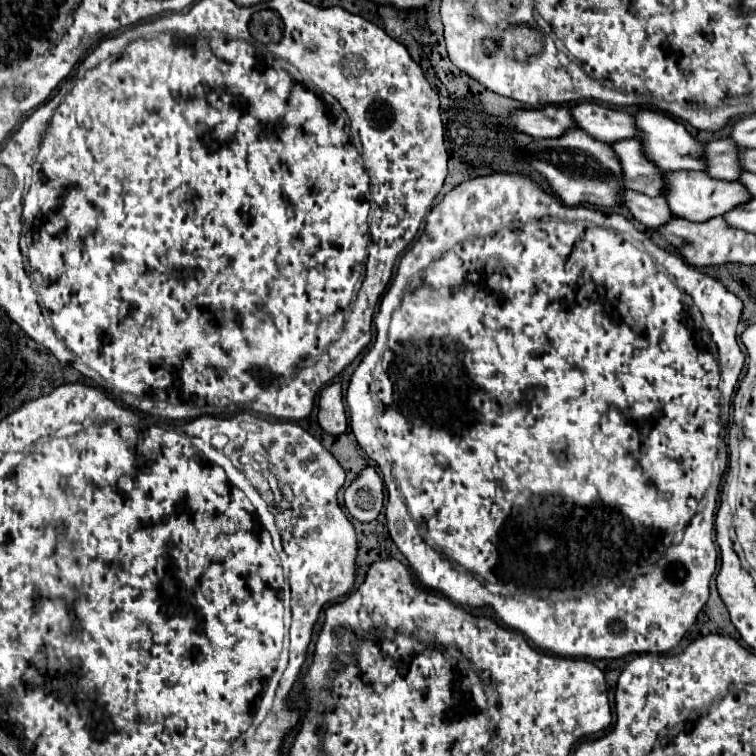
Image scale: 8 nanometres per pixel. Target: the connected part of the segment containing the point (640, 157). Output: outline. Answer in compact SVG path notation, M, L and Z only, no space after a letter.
M622 140L614 144L614 152L620 156L622 168L624 168L624 184L628 190L646 194L646 196L664 196L664 172L656 168L648 156L644 156L644 150L640 148L640 140Z

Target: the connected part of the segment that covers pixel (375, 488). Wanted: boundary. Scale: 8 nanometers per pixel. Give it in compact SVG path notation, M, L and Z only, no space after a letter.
M366 466L346 488L344 504L348 512L360 522L372 522L384 504L384 482L374 470L374 466Z

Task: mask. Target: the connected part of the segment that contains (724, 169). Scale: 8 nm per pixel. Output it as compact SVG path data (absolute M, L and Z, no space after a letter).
M712 140L704 146L706 152L706 162L708 162L708 176L722 178L722 180L738 180L740 172L740 160L736 160L736 152L742 148L732 144L732 140Z

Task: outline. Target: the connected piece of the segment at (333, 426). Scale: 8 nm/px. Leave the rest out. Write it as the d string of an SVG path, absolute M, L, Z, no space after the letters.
M334 382L326 386L320 394L320 404L318 404L318 422L328 434L342 434L346 432L348 420L346 420L346 410L342 402L342 384Z

